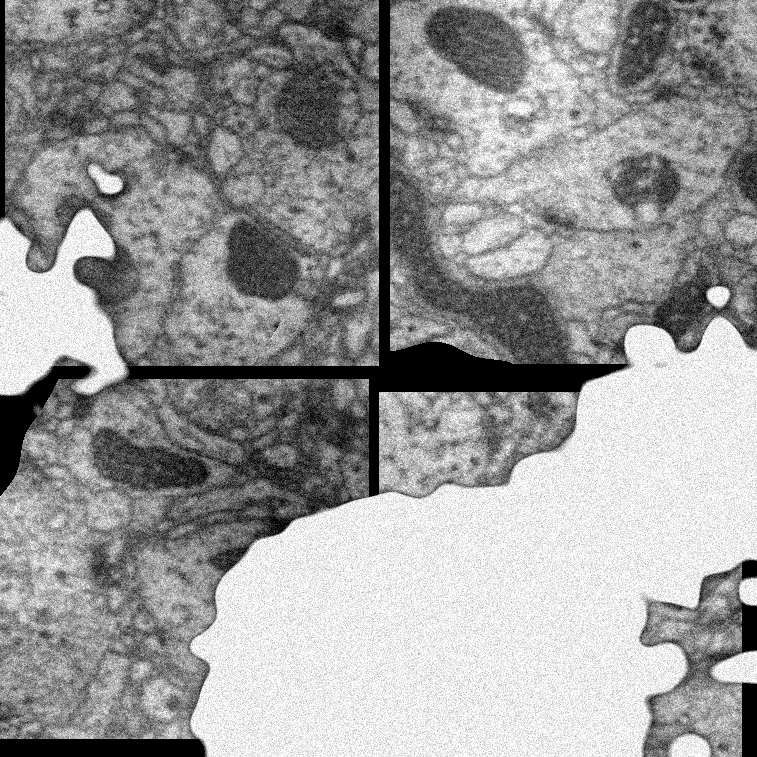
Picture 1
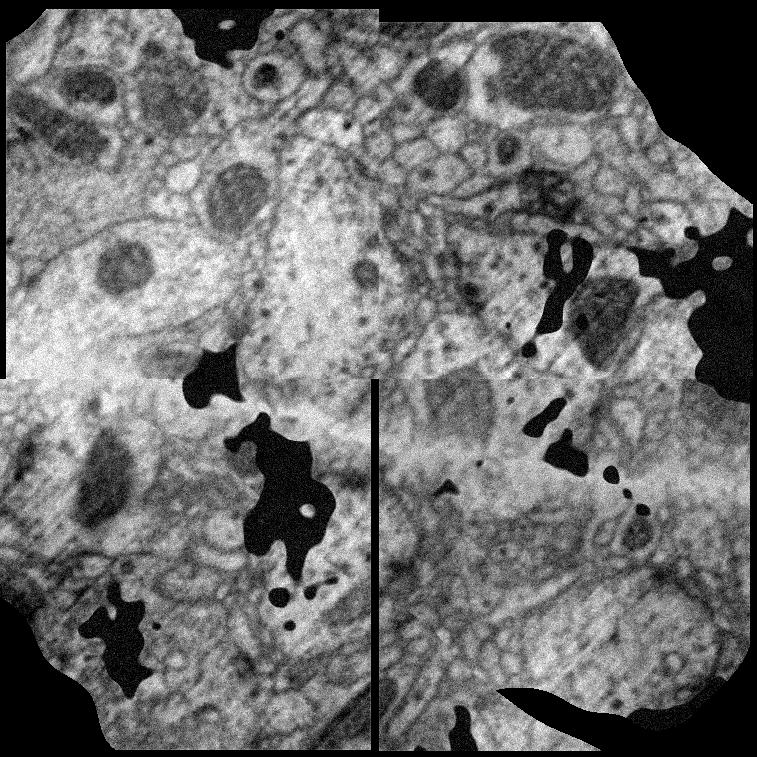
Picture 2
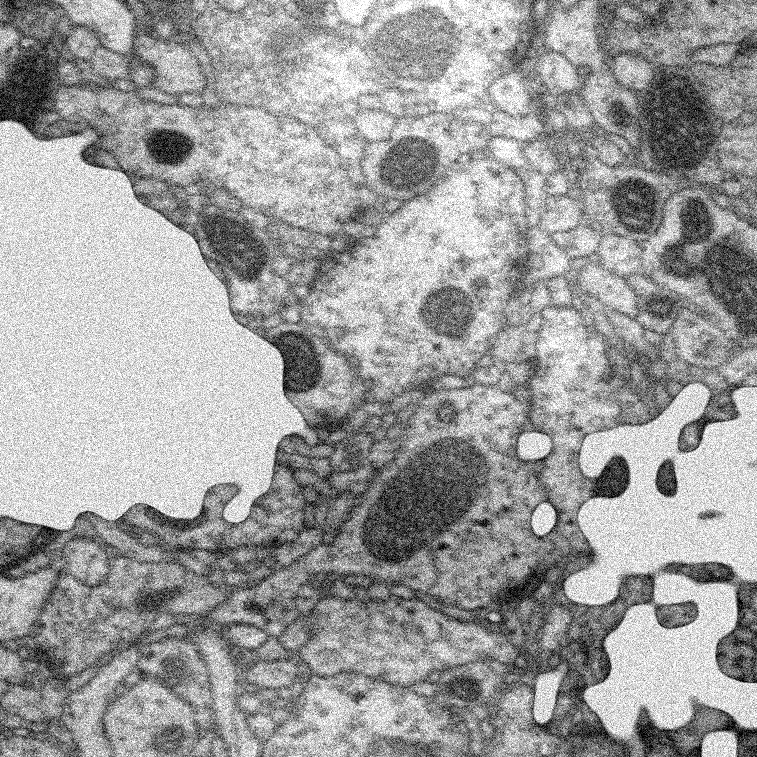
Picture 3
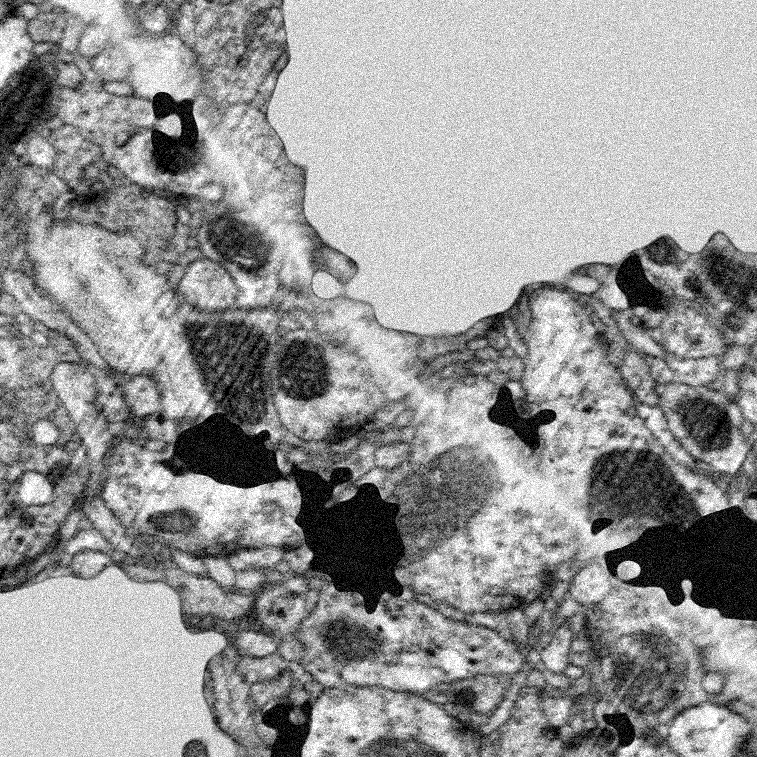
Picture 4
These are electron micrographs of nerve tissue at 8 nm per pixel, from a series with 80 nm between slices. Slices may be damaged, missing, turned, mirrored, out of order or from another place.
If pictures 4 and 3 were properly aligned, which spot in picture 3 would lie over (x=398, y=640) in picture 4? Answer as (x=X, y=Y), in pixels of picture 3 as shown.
(x=390, y=632)

